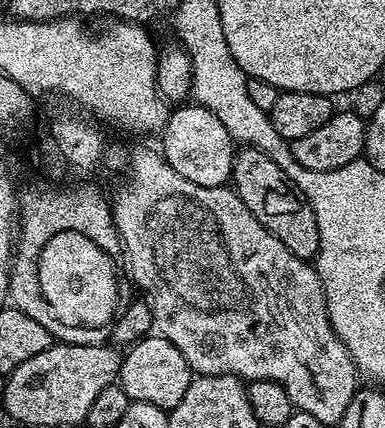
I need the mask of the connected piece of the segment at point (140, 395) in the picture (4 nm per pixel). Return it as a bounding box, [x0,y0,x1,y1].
[118,335,193,411]

